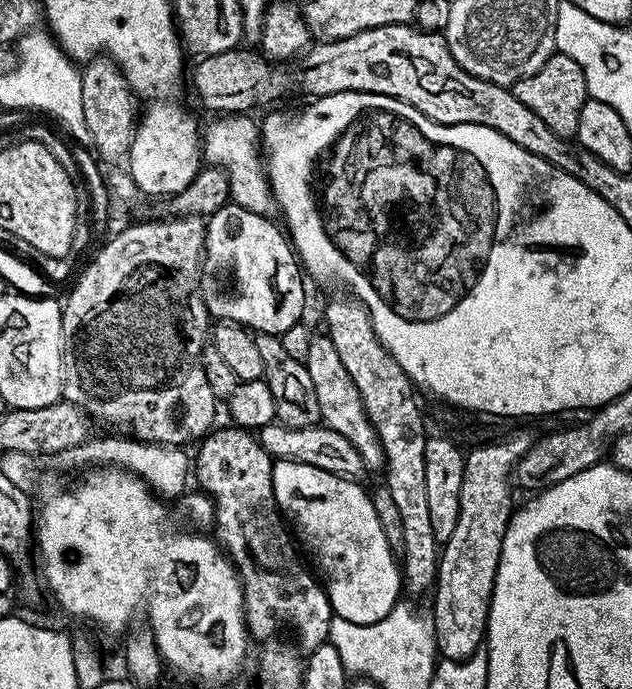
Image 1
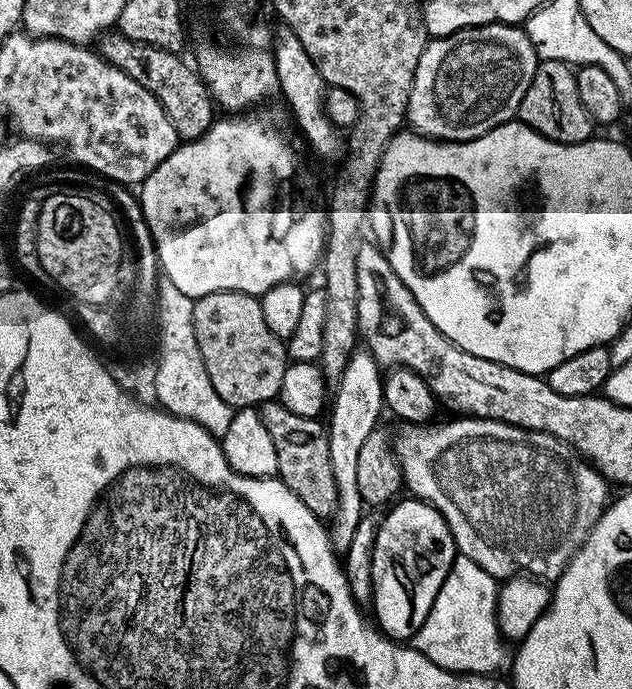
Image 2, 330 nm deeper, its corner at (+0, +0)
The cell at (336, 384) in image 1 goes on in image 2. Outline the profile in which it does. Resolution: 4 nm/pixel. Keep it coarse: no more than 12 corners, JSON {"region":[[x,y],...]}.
{"region":[[404,424],[404,484],[486,574],[555,582],[610,503],[554,434]]}

